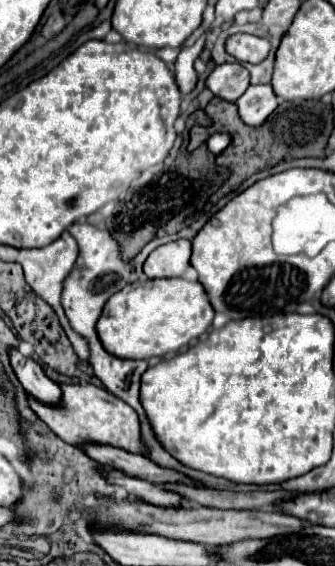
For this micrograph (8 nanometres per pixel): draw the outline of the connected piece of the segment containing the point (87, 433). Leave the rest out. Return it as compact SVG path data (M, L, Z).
M60 384L60 390L62 390L60 406L40 406L40 402L30 398L30 394L28 404L36 412L36 416L64 442L72 446L82 442L98 442L98 444L112 444L134 454L146 452L140 442L138 416L126 402L94 384Z

